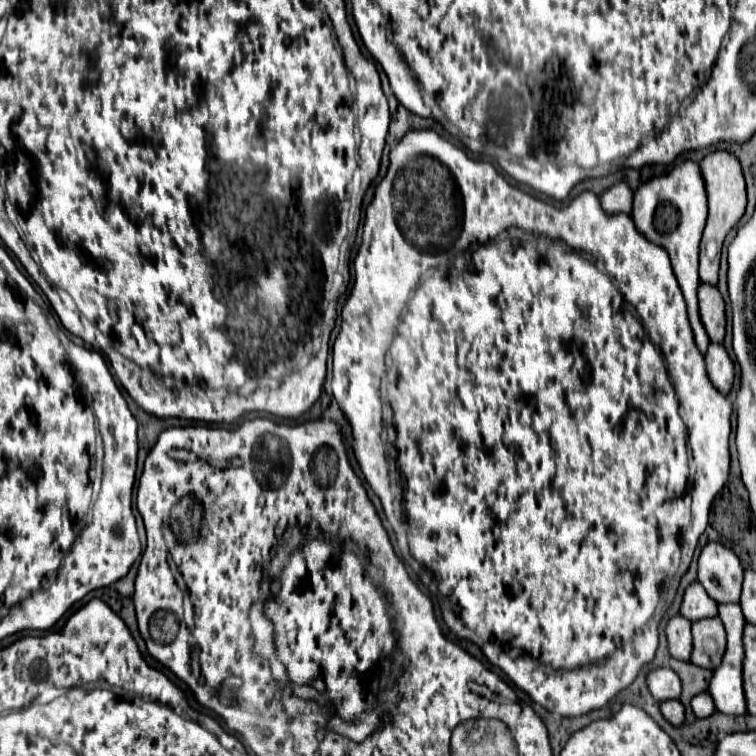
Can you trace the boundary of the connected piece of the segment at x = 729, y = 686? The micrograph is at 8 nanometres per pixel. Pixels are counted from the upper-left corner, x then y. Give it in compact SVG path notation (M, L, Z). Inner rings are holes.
M725 655L723 663L713 671L713 679L707 689L715 701L717 711L727 715L747 713L741 661L743 655Z

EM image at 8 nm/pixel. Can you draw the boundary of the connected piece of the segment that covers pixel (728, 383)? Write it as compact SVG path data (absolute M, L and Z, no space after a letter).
M711 343L705 353L705 361L707 361L707 373L711 383L717 385L717 389L727 395L735 379L735 363L731 361L727 349L721 343L717 345Z

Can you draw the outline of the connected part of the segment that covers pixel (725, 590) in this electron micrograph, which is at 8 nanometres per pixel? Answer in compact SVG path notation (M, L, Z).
M707 543L699 555L699 583L719 603L739 603L743 567L739 557L721 543Z

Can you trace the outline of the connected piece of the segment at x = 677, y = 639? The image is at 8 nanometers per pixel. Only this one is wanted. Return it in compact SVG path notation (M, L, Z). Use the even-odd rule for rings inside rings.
M677 615L671 617L667 623L667 641L669 641L669 653L671 657L679 659L679 661L689 661L691 657L691 647L693 647L693 635L691 635L691 623Z

